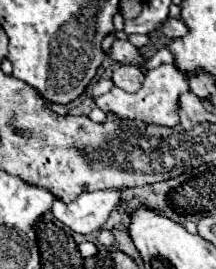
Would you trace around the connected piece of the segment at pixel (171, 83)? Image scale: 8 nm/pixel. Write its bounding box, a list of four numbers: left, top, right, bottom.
[96,65,188,127]

